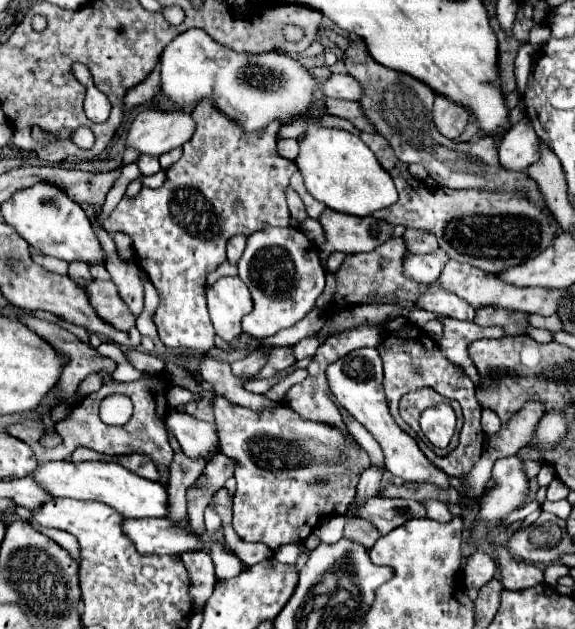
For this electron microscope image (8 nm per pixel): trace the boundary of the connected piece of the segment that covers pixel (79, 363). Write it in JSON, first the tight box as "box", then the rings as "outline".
{"box":[19,314,117,404],"outline":[[[23,314],[23,316],[19,316],[19,320],[23,320],[33,332],[37,332],[41,338],[45,338],[53,348],[57,348],[59,352],[63,352],[63,354],[69,356],[69,362],[65,364],[63,374],[61,374],[61,378],[59,378],[59,382],[57,382],[57,386],[59,386],[59,390],[61,390],[61,400],[63,400],[65,404],[71,402],[71,398],[77,394],[77,386],[79,386],[81,380],[85,380],[89,374],[95,374],[95,372],[113,374],[113,372],[115,372],[115,368],[117,368],[117,362],[115,362],[115,360],[101,356],[97,350],[89,348],[87,344],[83,344],[79,338],[75,338],[71,332],[63,330],[61,326],[51,324],[51,322],[47,322],[47,320],[39,320],[39,318],[35,318],[33,314]]]}

